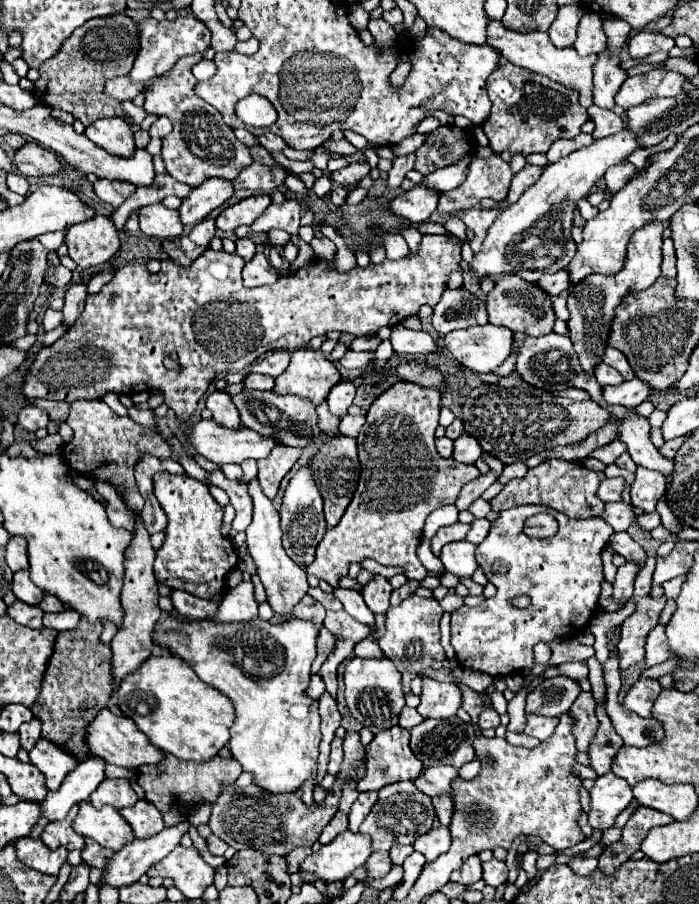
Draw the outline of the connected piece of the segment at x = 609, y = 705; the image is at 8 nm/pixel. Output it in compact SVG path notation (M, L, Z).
M608 693L606 699L606 713L612 719L616 733L624 739L626 745L650 747L664 739L664 725L658 719L644 719L636 713L622 709L622 705L618 703L618 693Z

